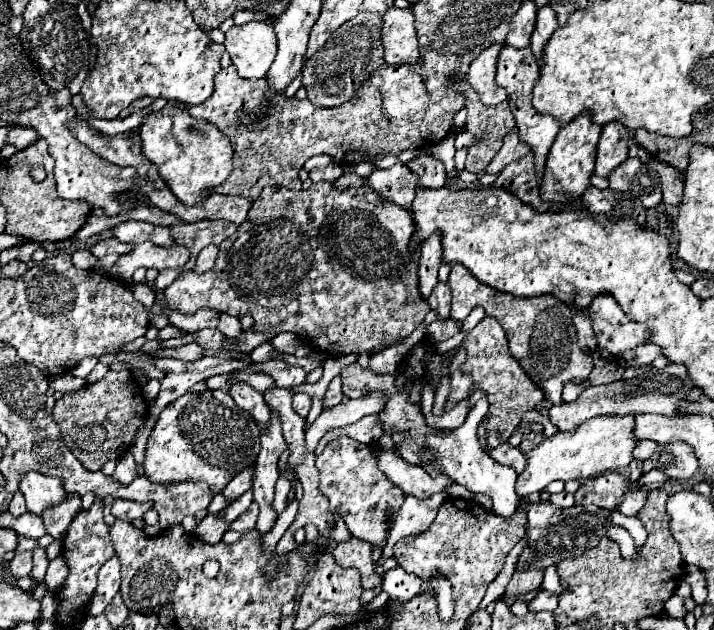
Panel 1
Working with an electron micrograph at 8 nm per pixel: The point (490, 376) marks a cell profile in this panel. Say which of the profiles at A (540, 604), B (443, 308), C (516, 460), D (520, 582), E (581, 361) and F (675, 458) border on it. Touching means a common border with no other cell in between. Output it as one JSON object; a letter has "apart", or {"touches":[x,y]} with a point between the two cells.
{"A":"apart","B":"apart","C":{"touches":[499,445]},"D":"apart","E":{"touches":[516,358]},"F":"apart"}

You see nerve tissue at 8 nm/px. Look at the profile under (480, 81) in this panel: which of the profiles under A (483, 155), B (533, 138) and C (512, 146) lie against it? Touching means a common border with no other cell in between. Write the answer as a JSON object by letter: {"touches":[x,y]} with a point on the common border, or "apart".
{"A":{"touches":[479,95]},"B":{"touches":[495,74]},"C":"apart"}

